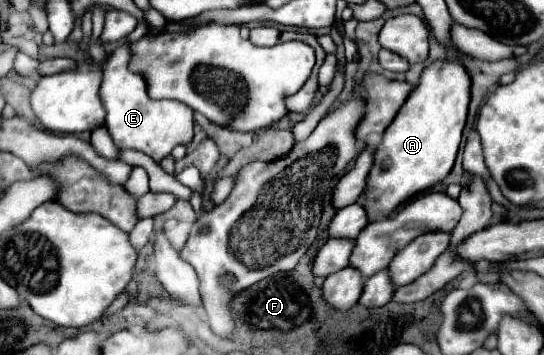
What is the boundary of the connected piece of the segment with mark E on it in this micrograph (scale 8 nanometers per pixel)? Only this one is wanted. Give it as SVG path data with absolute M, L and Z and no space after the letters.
M128 45L118 47L104 65L104 107L106 129L118 149L134 149L150 155L160 163L176 145L188 145L192 141L192 109L180 101L154 101L146 93L146 81L132 73L126 65L130 61Z

